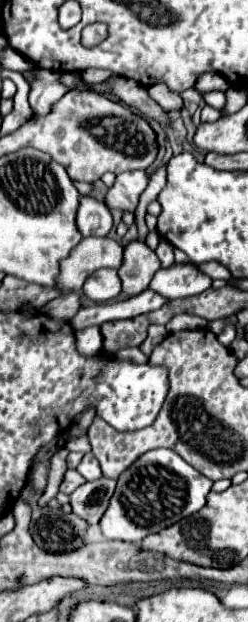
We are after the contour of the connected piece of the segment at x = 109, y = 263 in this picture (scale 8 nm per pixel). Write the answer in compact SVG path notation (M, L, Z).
M84 237L60 269L60 289L82 289L84 281L98 269L120 269L124 245L110 237Z

